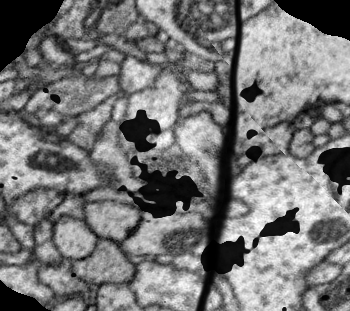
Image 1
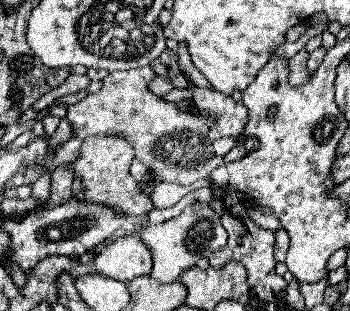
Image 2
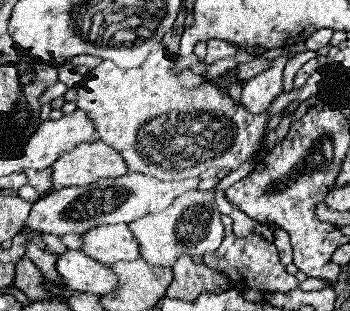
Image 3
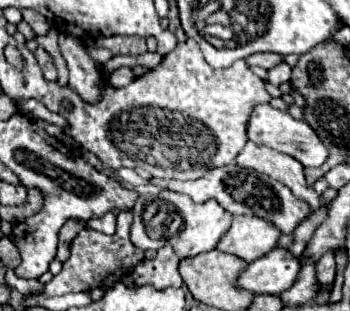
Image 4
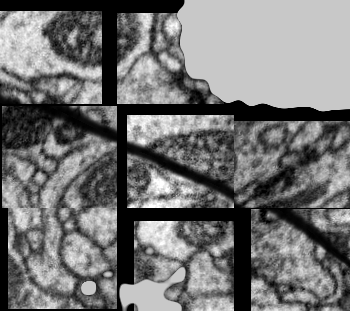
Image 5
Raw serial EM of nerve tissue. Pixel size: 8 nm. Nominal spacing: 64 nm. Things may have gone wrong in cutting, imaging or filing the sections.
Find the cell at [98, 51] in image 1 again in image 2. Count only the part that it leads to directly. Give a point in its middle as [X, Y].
[77, 83]

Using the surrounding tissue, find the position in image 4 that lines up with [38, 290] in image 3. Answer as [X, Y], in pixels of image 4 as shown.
[310, 297]

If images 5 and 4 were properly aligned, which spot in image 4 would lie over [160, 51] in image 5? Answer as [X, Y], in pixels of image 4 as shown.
[175, 33]

